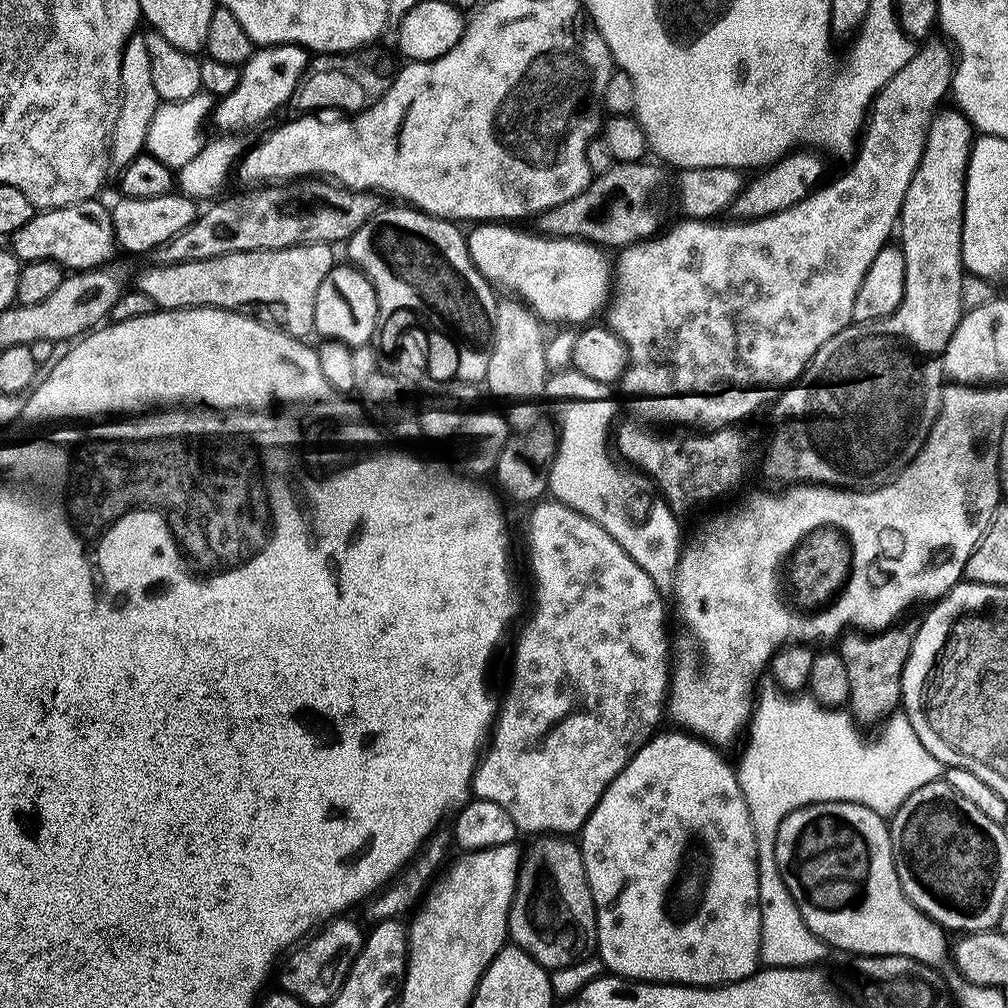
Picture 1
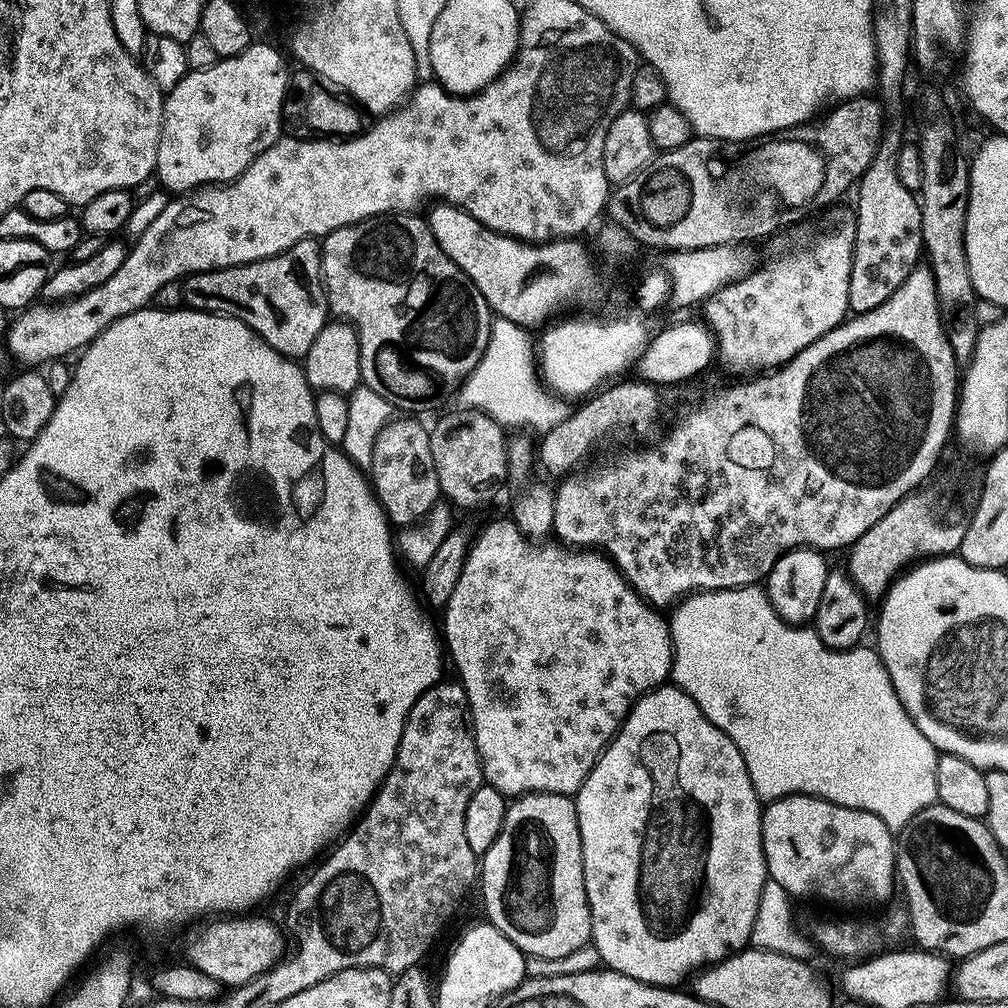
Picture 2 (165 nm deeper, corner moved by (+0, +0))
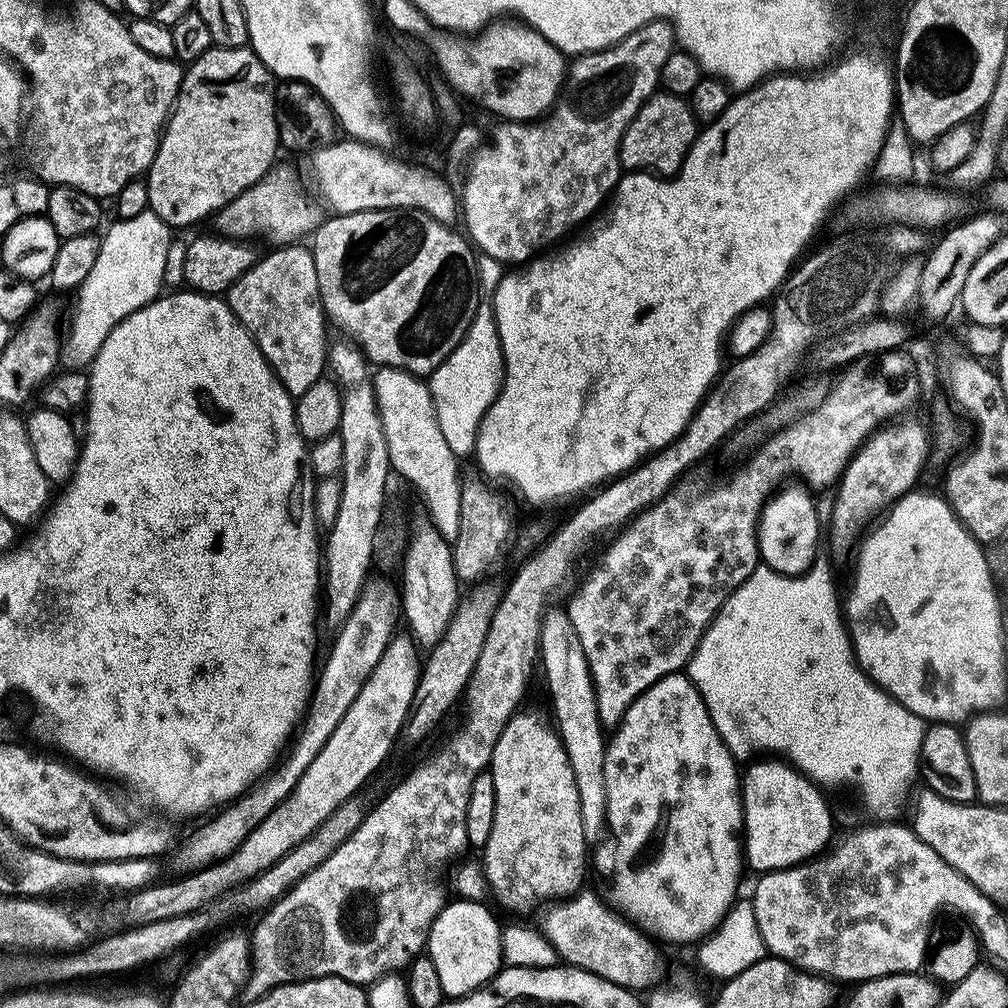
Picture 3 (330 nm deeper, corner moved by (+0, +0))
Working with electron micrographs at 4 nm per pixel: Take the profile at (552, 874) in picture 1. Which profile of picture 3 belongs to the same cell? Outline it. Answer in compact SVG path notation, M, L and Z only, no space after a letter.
M523 712L513 716L494 750L490 774L498 793L498 814L494 814L494 834L482 849L487 887L508 912L532 912L539 904L548 906L576 896L585 887L590 851L582 828L582 798L561 735L555 727L547 728L542 717Z

